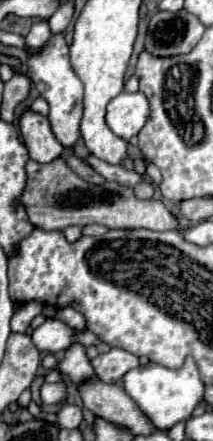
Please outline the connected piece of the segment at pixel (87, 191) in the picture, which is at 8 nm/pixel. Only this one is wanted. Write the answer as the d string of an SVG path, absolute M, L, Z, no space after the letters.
M56 158L50 164L38 164L34 160L26 162L26 190L16 200L22 204L30 222L42 230L64 230L72 224L100 224L106 228L148 228L148 230L178 230L178 218L160 200L140 200L128 186L118 186L118 182L90 184L74 174L64 158Z

